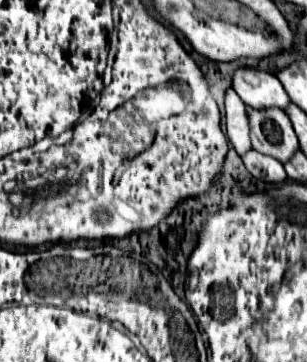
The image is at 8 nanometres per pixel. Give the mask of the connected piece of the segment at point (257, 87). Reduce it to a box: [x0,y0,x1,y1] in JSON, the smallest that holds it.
[234,68,290,108]

